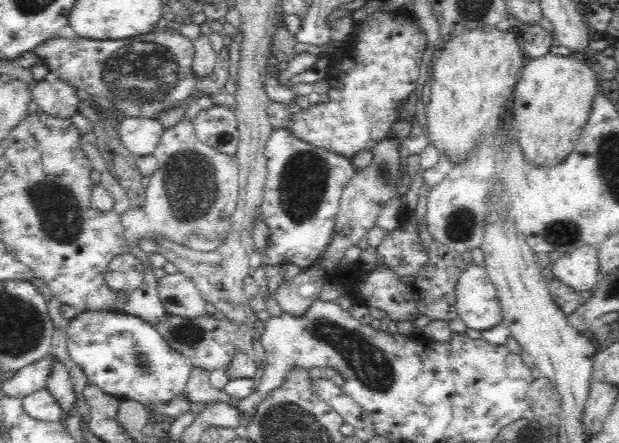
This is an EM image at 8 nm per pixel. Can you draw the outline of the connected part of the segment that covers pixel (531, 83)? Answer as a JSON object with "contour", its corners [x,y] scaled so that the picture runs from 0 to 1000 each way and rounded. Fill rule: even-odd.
{"contour":[[[884,120],[851,135],[827,205],[824,235],[847,366],[866,379],[897,379],[919,359],[955,248],[963,185],[955,156],[926,124],[901,129]]]}

